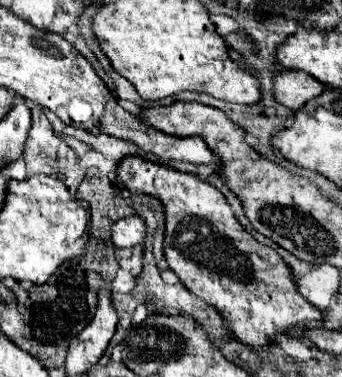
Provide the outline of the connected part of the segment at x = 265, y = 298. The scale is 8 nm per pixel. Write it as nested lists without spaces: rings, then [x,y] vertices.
[[[124,157],[118,163],[116,169],[116,183],[128,185],[138,193],[148,193],[150,197],[158,199],[164,207],[166,217],[166,231],[164,231],[164,257],[170,265],[170,269],[178,275],[178,279],[192,291],[196,297],[212,305],[224,321],[224,327],[242,343],[250,347],[266,349],[272,343],[272,337],[276,333],[286,333],[292,325],[300,321],[320,321],[322,313],[310,305],[306,299],[300,297],[296,283],[292,281],[292,271],[284,263],[278,253],[262,243],[258,243],[234,217],[228,201],[224,195],[208,185],[206,181],[182,173],[176,169],[168,169],[166,165],[158,165],[152,161],[146,161],[142,157]]]

